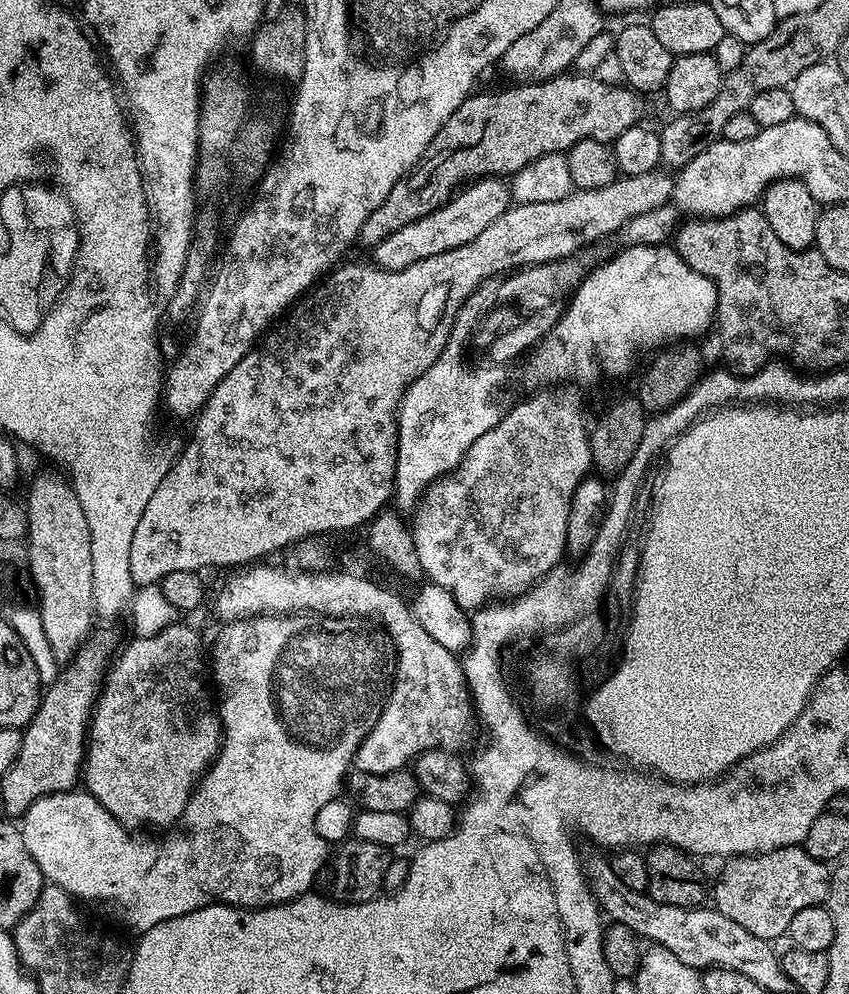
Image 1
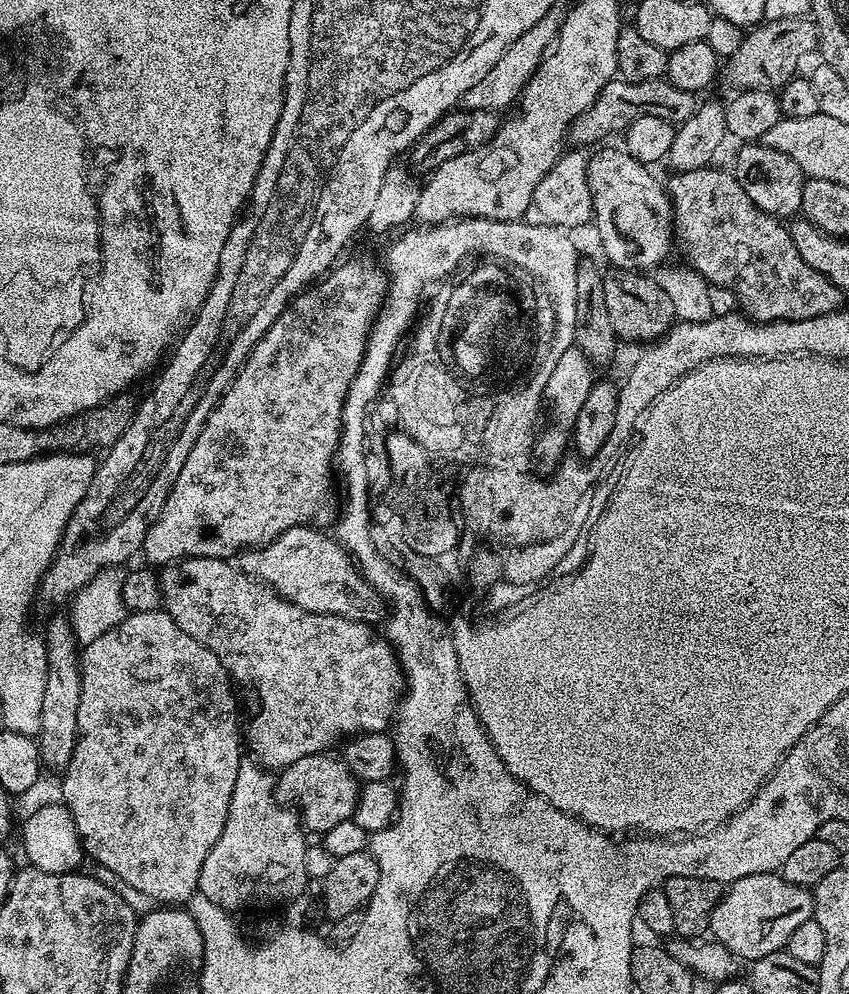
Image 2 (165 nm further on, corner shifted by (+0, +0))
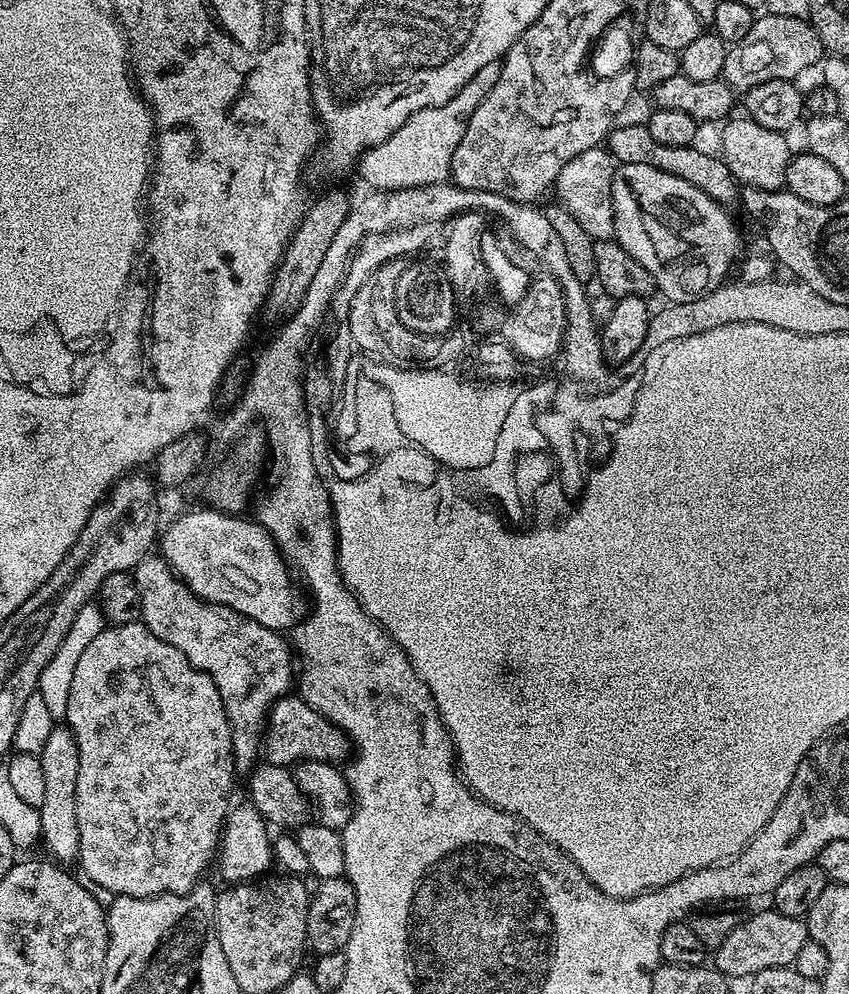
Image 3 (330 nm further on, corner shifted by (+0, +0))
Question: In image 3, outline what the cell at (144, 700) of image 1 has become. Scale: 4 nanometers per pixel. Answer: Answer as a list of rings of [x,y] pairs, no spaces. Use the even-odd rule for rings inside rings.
[[[142,622],[108,626],[105,627],[102,634],[98,634],[98,638],[94,638],[94,642],[90,642],[90,646],[86,646],[86,650],[82,650],[82,658],[78,658],[78,666],[74,666],[74,682],[70,682],[70,702],[68,703],[66,726],[74,734],[76,745],[78,746],[78,794],[76,795],[78,798],[78,846],[80,847],[78,865],[80,864],[81,870],[84,871],[85,877],[83,876],[83,879],[97,889],[105,888],[106,891],[112,892],[111,895],[113,897],[133,896],[134,898],[145,900],[148,896],[182,896],[191,893],[195,889],[192,887],[195,886],[196,879],[203,874],[204,867],[211,860],[213,863],[214,853],[217,851],[222,839],[224,822],[230,811],[228,799],[232,796],[232,779],[237,779],[238,776],[236,759],[232,753],[232,731],[228,725],[224,703],[218,694],[218,686],[214,686],[214,678],[210,678],[210,674],[206,674],[202,670],[195,668],[186,658],[186,654],[182,654],[182,650],[178,650],[178,646],[174,646],[170,642],[162,642],[162,638],[155,636]]]

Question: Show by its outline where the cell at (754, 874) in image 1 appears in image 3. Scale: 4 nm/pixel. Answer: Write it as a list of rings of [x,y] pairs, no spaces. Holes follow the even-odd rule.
[[[775,910],[760,912],[749,920],[748,917],[741,919],[740,925],[726,934],[726,942],[715,949],[714,967],[729,978],[751,978],[762,970],[787,968],[795,965],[799,948],[809,939],[808,925],[801,917],[787,916]]]

